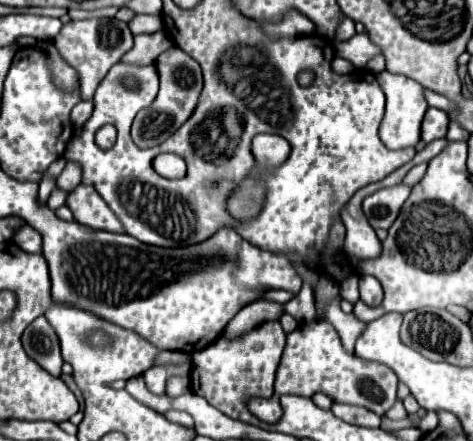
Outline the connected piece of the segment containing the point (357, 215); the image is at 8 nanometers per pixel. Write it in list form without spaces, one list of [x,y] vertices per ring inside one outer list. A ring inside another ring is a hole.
[[[368,188],[358,190],[350,202],[344,204],[340,218],[346,226],[346,242],[344,242],[344,252],[356,256],[358,260],[366,260],[366,258],[374,258],[380,254],[382,246],[380,240],[374,232],[372,226],[368,226],[368,220],[364,218],[362,212],[362,200],[368,196]]]

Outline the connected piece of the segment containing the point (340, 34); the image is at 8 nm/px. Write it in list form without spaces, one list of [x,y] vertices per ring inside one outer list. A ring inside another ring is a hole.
[[[342,16],[340,24],[338,24],[338,28],[336,28],[334,40],[336,40],[336,42],[342,42],[342,40],[348,40],[348,38],[352,38],[354,34],[356,34],[356,30],[354,30],[354,22],[352,22],[350,18]]]

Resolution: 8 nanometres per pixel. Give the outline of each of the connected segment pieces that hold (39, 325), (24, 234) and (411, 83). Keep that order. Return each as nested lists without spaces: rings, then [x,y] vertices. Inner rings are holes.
[[[44,316],[36,318],[22,334],[22,346],[30,358],[34,358],[46,372],[52,376],[60,376],[60,368],[64,364],[60,356],[58,336],[48,324]]]
[[[22,226],[14,234],[14,242],[30,254],[42,254],[42,236],[32,228],[32,226]]]
[[[392,72],[376,74],[384,94],[386,94],[386,116],[380,126],[380,138],[386,146],[416,146],[420,140],[420,126],[422,118],[428,110],[428,102],[424,96],[424,86],[416,80],[410,80],[406,76],[398,76]]]

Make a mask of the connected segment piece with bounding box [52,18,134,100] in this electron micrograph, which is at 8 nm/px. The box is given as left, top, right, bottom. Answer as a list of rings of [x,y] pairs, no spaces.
[[[90,18],[90,20],[70,20],[68,24],[64,24],[52,44],[62,54],[62,58],[78,72],[82,98],[90,100],[102,78],[108,74],[108,70],[134,46],[134,36],[128,24],[116,18]]]

